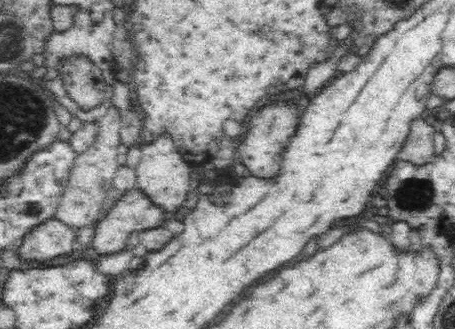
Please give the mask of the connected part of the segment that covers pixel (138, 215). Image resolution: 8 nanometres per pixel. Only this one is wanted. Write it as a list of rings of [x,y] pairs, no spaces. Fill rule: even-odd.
[[[139,187],[128,190],[125,196],[115,200],[113,208],[117,208],[117,212],[106,212],[100,216],[99,221],[95,223],[94,238],[89,246],[93,252],[99,252],[99,256],[117,253],[125,248],[125,236],[129,233],[154,229],[163,224],[167,218],[167,210],[155,203],[151,197],[149,197],[149,202],[145,202],[145,206],[141,206],[143,196],[147,196],[147,193]],[[129,204],[139,204],[139,210],[127,210]]]

